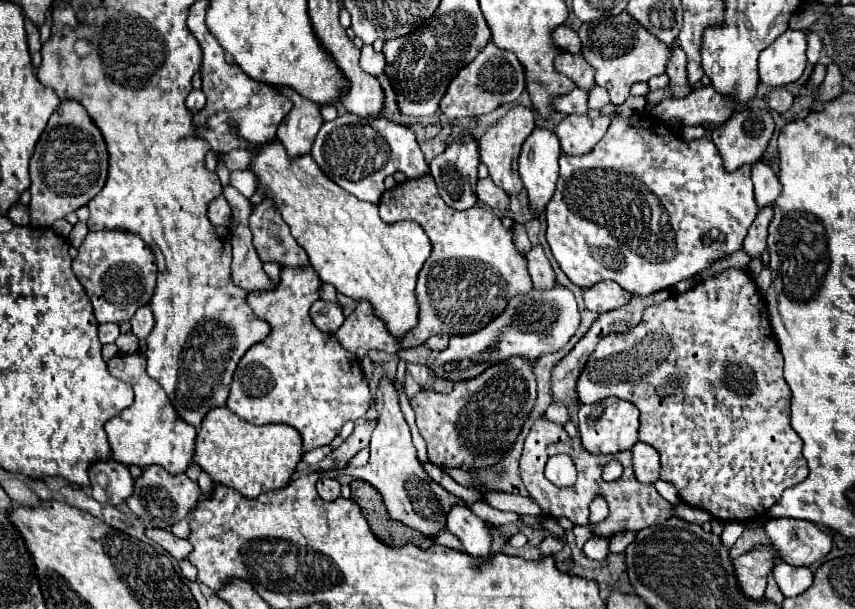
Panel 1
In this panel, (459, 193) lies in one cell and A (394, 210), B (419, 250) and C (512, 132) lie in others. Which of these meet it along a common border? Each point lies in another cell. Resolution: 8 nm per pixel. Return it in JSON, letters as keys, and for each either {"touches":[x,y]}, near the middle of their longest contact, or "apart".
{"A":{"touches":[443,199]},"B":"apart","C":{"touches":[479,151]}}

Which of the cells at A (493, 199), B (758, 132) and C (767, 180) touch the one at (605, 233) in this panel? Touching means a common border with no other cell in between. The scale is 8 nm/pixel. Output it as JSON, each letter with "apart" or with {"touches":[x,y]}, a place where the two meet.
{"A":"apart","B":{"touches":[721,157]},"C":{"touches":[753,187]}}

